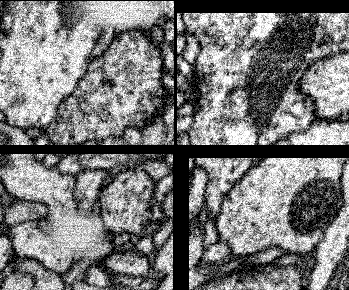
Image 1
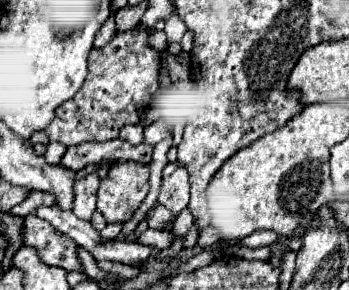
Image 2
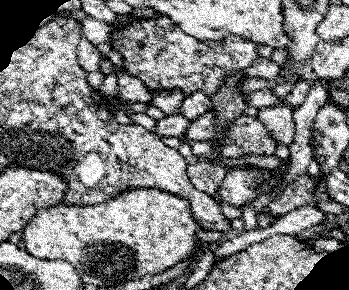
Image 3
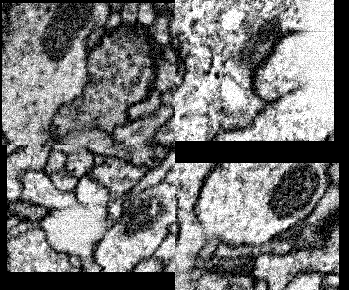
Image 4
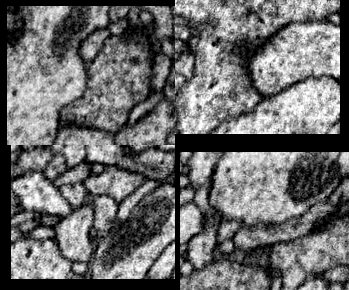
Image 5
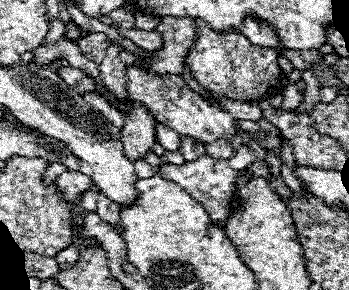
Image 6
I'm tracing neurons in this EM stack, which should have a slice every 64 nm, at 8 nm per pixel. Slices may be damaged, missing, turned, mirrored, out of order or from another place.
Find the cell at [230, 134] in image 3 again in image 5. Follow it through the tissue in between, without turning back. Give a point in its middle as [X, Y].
[118, 184]

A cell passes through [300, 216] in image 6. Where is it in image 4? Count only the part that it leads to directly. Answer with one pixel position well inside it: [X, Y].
[228, 22]

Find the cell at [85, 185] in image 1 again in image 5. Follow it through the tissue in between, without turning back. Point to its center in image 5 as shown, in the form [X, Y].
[105, 209]

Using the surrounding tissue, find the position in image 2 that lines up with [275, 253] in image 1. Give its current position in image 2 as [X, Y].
[261, 240]

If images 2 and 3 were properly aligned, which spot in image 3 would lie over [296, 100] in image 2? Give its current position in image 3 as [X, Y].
[56, 199]

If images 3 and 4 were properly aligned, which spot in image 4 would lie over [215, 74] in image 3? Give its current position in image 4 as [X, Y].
[97, 126]

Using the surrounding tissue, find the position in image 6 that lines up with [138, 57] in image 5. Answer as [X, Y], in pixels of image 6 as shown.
[260, 89]

